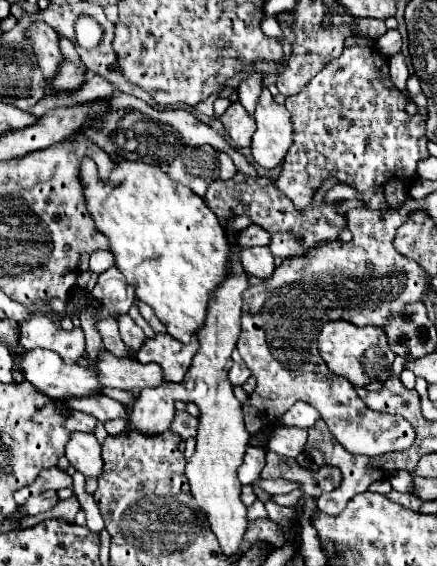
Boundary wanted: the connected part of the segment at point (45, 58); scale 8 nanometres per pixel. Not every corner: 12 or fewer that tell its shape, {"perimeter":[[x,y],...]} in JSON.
{"perimeter":[[37,21],[27,35],[47,81],[55,79],[65,59],[59,35]]}

